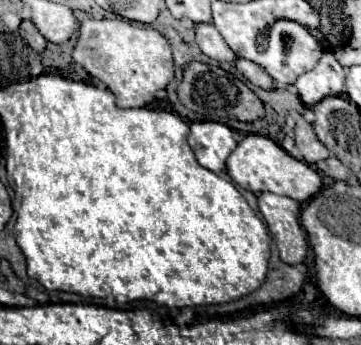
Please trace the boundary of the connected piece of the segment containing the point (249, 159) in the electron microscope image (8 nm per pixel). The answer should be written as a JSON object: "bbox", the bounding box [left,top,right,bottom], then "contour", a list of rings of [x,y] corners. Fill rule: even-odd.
{"bbox":[227,135,321,203],"contour":[[[245,135],[239,141],[237,149],[227,157],[227,173],[241,189],[247,189],[251,193],[271,191],[275,195],[291,197],[299,203],[309,201],[321,189],[321,175],[311,165],[293,159],[277,143],[261,135]]]}

